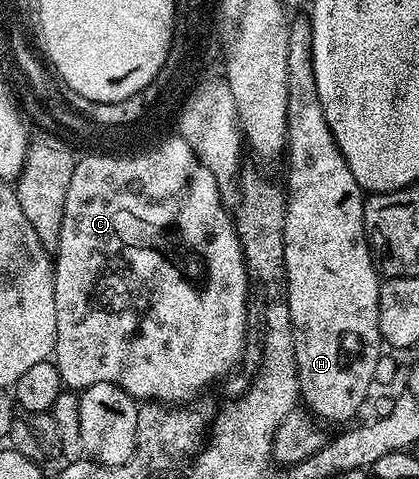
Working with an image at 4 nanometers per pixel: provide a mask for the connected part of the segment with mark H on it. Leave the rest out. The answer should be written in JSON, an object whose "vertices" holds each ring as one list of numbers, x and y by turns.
{"vertices":[[307,17,291,19,286,71,289,96,286,99,288,186,284,204,284,281,300,398,321,423,348,422,359,412,360,405,369,401,376,381,378,360,382,357,378,328,378,296,382,278,364,231,365,191,360,189,358,180,354,180,354,172,350,172,350,164,346,164,330,132,330,124,326,124,322,100,318,100,312,59,312,24]]}

